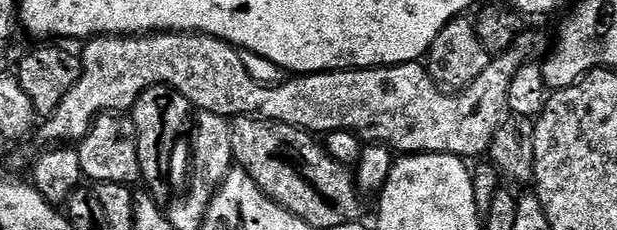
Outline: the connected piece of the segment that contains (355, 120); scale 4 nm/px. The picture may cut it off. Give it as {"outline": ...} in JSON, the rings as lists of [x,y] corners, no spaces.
{"outline":[[[528,28],[524,30],[521,36],[517,36],[517,40],[503,54],[494,55],[489,64],[489,68],[485,68],[485,72],[481,72],[481,76],[477,76],[477,80],[473,80],[473,84],[469,84],[464,90],[458,92],[448,92],[443,87],[438,86],[427,72],[426,65],[419,62],[406,62],[400,66],[376,66],[374,70],[326,70],[323,74],[304,74],[302,76],[291,76],[286,80],[280,81],[278,84],[264,84],[253,80],[253,76],[249,76],[249,72],[243,66],[243,55],[230,42],[214,38],[208,34],[192,34],[190,32],[152,32],[150,34],[141,34],[138,36],[128,36],[125,34],[101,34],[97,38],[90,39],[86,43],[87,46],[81,50],[83,60],[83,71],[77,80],[77,84],[73,84],[73,88],[69,88],[69,93],[65,95],[65,100],[61,100],[61,104],[57,104],[57,108],[46,119],[47,122],[43,127],[40,125],[39,138],[43,142],[55,142],[51,144],[78,144],[82,142],[83,137],[89,132],[91,125],[97,120],[97,116],[109,114],[112,112],[127,112],[135,105],[135,101],[145,93],[150,86],[171,86],[177,92],[181,92],[181,96],[185,96],[185,100],[191,102],[192,107],[196,111],[205,114],[216,114],[228,120],[242,118],[244,116],[254,116],[256,118],[266,118],[273,122],[284,122],[290,126],[298,126],[299,129],[310,132],[315,136],[325,136],[334,130],[349,130],[354,134],[358,134],[364,143],[379,142],[382,146],[389,146],[392,150],[400,155],[408,154],[452,154],[464,160],[472,160],[471,158],[479,158],[488,153],[491,149],[491,141],[493,136],[497,136],[499,129],[503,127],[503,123],[509,117],[509,84],[513,84],[513,76],[522,66],[528,65],[532,60],[539,60],[548,53],[549,42],[542,38],[539,34],[534,34],[534,29]]]}

